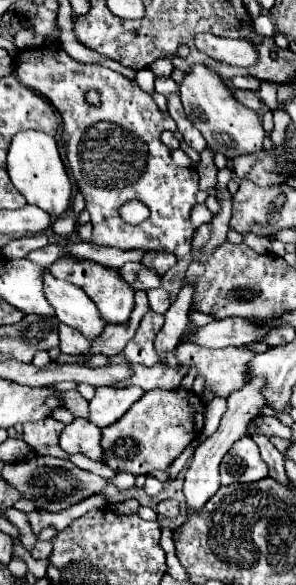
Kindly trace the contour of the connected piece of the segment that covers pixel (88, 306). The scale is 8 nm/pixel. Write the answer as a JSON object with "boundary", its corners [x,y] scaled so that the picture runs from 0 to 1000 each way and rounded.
{"boundary":[[[162,462],[149,465],[149,503],[189,526],[189,544],[277,568],[297,581],[324,581],[358,561],[331,540],[331,526],[318,526],[318,516],[277,496],[223,479],[182,475]]]}

